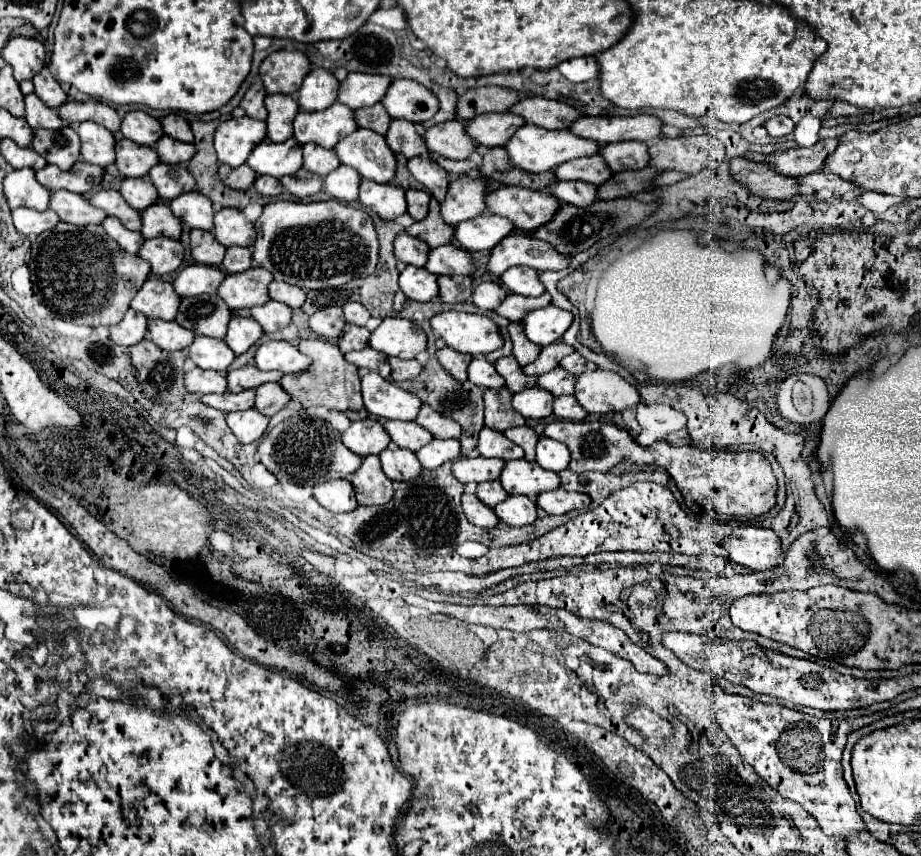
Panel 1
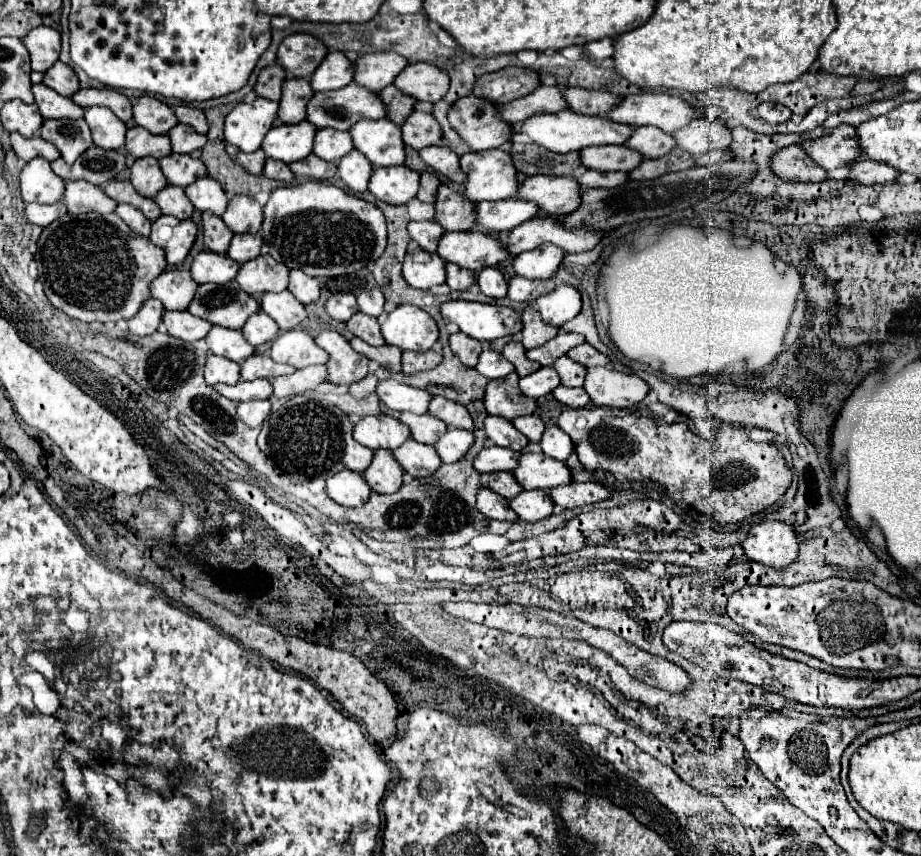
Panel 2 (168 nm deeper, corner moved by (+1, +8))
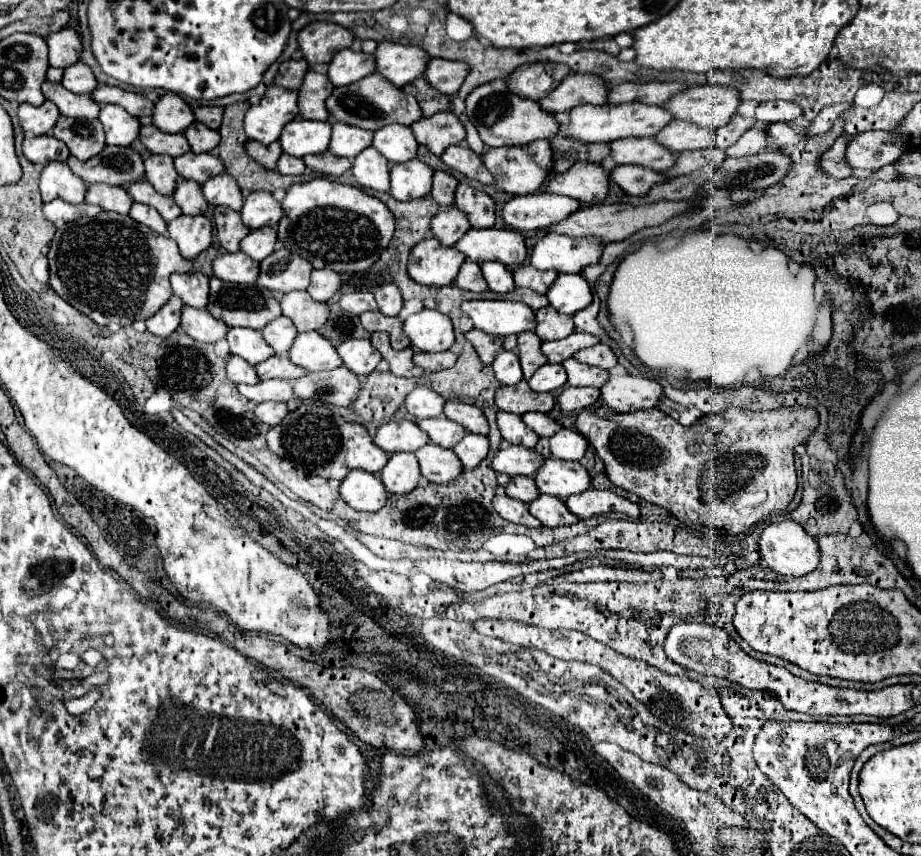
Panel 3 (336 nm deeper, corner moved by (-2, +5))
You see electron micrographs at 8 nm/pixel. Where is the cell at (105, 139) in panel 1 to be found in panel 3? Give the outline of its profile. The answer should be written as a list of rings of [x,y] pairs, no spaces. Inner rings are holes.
[[[103,105],[99,121],[105,127],[107,145],[127,147],[139,137],[139,129],[141,129],[139,119],[133,115],[127,115],[127,111],[123,107]]]

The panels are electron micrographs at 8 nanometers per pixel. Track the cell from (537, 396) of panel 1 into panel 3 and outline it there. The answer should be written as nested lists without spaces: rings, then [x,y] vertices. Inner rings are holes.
[[[545,363],[543,367],[539,367],[533,377],[527,381],[529,387],[537,393],[545,393],[545,391],[555,391],[559,387],[563,387],[567,381],[565,369],[563,365],[557,363]]]

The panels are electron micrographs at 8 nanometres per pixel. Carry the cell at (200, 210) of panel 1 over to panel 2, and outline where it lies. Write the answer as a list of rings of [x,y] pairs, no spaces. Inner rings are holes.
[[[208,176],[196,180],[194,184],[184,188],[188,200],[194,204],[196,210],[206,212],[210,210],[214,216],[222,216],[228,204],[228,198],[224,194],[224,190],[220,188],[220,184]]]

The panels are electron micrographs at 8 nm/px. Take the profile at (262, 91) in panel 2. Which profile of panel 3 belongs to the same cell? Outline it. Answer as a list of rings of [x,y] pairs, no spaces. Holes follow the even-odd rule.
[[[289,59],[285,63],[281,63],[279,67],[279,73],[275,77],[275,83],[281,85],[281,87],[287,87],[287,89],[299,89],[301,83],[303,83],[303,77],[305,73],[309,71],[309,63],[305,63],[305,59]]]

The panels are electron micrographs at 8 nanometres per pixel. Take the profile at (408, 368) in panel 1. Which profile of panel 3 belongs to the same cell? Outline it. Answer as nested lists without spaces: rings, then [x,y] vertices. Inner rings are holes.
[[[443,351],[443,353],[415,353],[413,355],[415,365],[423,367],[425,371],[441,371],[447,367],[453,367],[453,363],[457,361],[457,355],[451,351]]]

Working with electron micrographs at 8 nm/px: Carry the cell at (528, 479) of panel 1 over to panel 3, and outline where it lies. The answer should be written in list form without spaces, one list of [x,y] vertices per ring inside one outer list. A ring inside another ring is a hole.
[[[545,459],[543,467],[535,475],[535,483],[541,493],[567,499],[569,495],[591,489],[591,477],[579,461]]]

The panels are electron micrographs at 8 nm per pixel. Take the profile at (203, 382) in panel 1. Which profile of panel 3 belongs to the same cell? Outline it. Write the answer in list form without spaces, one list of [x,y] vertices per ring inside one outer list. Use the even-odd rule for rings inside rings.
[[[235,355],[229,357],[229,361],[227,361],[227,377],[235,383],[247,383],[247,385],[253,385],[259,381],[255,367],[245,363],[245,359],[235,357]]]

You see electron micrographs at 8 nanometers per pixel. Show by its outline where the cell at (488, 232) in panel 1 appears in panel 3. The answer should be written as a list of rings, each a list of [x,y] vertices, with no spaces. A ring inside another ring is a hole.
[[[533,193],[533,195],[519,195],[513,197],[503,207],[503,219],[511,229],[529,231],[529,229],[543,229],[561,219],[567,219],[577,211],[581,203],[569,199],[567,195],[553,195],[553,193]]]

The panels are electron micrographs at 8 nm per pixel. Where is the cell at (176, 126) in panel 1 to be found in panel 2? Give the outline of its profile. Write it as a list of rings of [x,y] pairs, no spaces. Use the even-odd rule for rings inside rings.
[[[176,106],[174,114],[178,118],[180,124],[188,124],[192,126],[198,134],[206,134],[208,132],[208,124],[204,118],[204,112],[198,108],[190,108],[190,106]]]

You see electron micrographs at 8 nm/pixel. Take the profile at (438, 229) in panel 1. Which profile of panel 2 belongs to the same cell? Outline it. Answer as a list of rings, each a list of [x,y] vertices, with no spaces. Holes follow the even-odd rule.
[[[448,186],[438,188],[434,208],[434,222],[438,222],[444,228],[444,232],[470,230],[474,226],[474,204],[470,200],[464,200],[458,192],[454,192]]]

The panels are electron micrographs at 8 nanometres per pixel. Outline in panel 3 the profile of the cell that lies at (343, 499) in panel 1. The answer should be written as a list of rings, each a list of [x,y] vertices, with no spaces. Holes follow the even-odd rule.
[[[361,469],[349,471],[349,475],[343,479],[339,487],[339,493],[345,499],[345,503],[349,503],[353,509],[371,513],[379,511],[389,499],[381,479]]]

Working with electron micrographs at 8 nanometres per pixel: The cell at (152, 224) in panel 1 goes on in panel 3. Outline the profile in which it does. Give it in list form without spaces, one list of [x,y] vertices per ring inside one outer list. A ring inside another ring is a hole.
[[[181,181],[173,193],[175,203],[183,209],[185,215],[201,215],[207,211],[207,203],[205,197],[201,195],[201,185],[193,183],[193,181]]]

